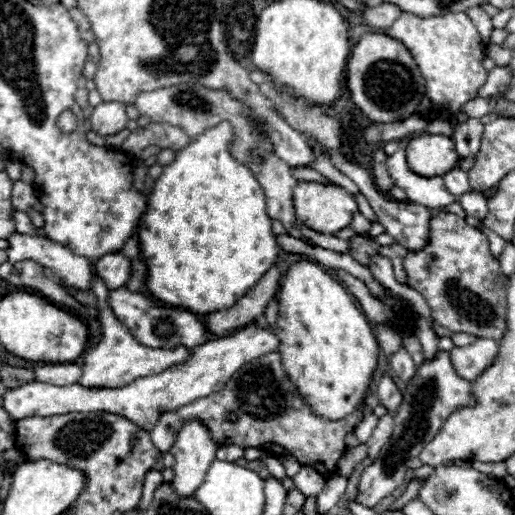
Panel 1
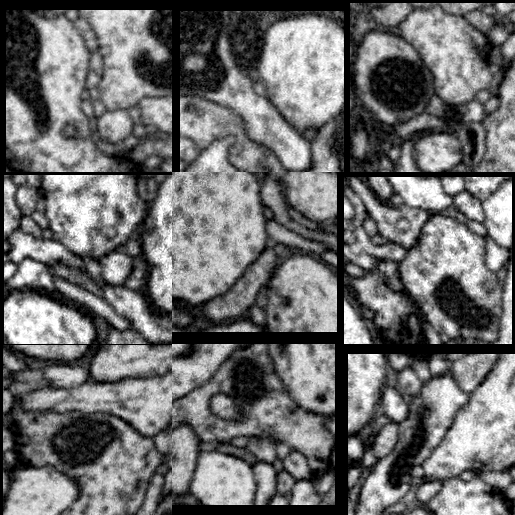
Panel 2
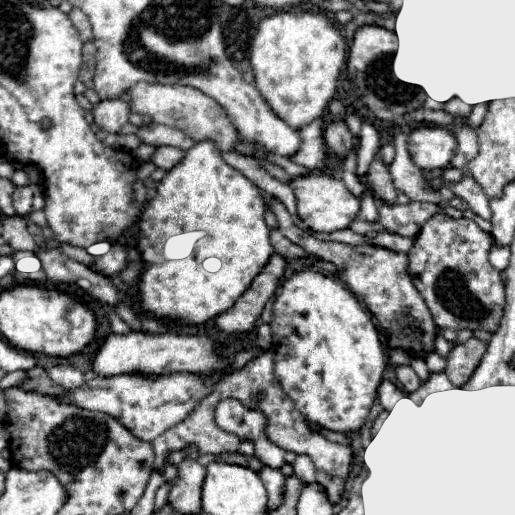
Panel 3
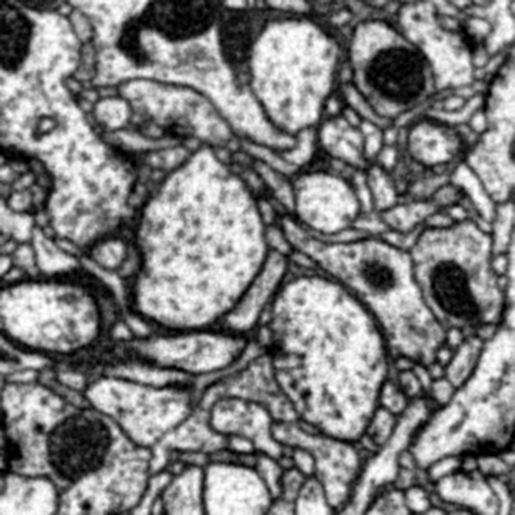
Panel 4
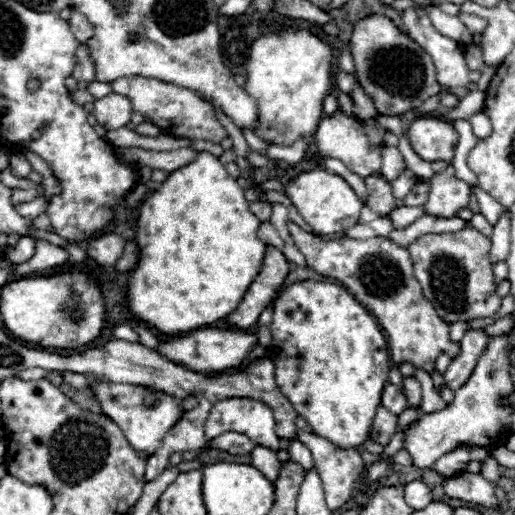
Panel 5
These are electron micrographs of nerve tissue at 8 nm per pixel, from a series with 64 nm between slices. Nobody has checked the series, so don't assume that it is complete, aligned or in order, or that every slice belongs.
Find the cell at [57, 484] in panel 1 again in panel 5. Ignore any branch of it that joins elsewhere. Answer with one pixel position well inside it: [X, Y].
[17, 514]

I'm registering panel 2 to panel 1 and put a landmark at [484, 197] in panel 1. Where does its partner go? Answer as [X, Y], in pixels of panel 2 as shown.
[481, 202]

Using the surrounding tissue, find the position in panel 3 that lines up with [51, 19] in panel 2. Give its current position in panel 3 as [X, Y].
[46, 9]

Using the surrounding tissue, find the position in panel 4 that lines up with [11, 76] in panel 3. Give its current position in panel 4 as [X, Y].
[11, 76]

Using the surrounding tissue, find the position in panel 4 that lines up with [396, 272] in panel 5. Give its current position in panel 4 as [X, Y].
[396, 272]

